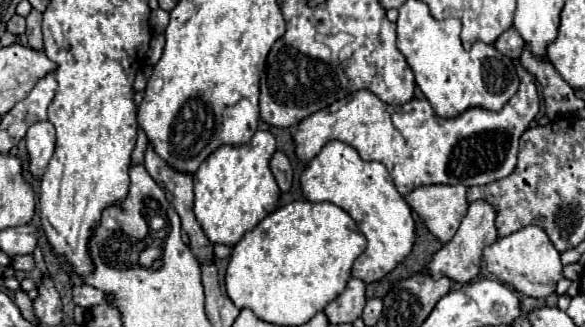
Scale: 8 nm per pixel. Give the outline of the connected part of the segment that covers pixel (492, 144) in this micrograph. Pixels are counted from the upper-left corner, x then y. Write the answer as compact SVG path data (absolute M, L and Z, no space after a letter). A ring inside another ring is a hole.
M513 59L515 71L519 75L519 91L505 103L501 111L489 111L481 107L471 107L463 111L457 117L443 119L439 117L427 99L411 99L405 105L387 105L383 103L375 93L363 89L355 91L333 105L325 107L323 111L317 111L315 115L309 115L299 123L293 141L297 145L297 157L307 163L311 161L327 141L339 139L351 147L355 147L361 155L363 161L379 161L387 167L397 191L401 197L407 197L413 189L425 187L425 185L465 185L465 187L475 187L475 185L487 185L497 179L507 177L517 163L517 151L519 151L519 141L521 135L527 131L529 123L535 119L539 113L539 91L535 77L521 65L519 59Z

